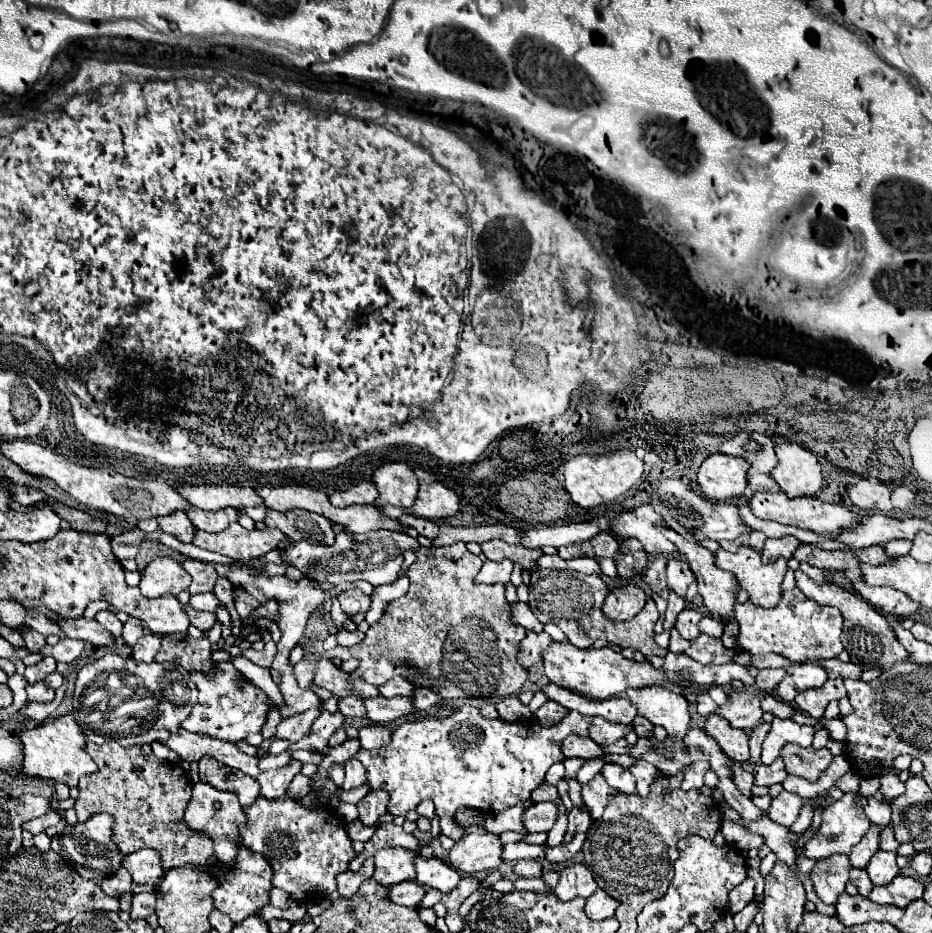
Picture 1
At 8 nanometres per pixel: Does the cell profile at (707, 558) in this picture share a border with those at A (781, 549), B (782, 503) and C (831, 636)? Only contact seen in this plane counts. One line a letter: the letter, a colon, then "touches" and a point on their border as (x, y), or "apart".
A: apart
B: apart
C: touches (733, 609)

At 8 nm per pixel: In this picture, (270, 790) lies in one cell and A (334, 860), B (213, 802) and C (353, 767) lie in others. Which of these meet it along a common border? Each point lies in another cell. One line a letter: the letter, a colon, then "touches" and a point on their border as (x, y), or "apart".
A: touches (272, 798)
B: apart
C: apart

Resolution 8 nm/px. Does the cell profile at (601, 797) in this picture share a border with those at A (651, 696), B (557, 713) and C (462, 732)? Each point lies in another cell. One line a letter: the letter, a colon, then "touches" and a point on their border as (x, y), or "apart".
A: apart
B: apart
C: apart

